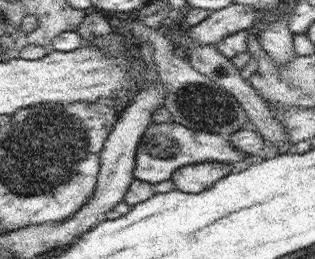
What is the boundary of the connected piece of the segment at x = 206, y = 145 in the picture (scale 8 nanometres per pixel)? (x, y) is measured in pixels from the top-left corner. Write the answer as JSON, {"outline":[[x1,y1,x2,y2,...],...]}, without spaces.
{"outline":[[173,121,153,122,139,142,134,177,156,184,171,180,173,172,184,165,203,162,223,162,232,165,232,163,237,163,247,157,247,153,239,151,228,138,222,135,195,131]]}

